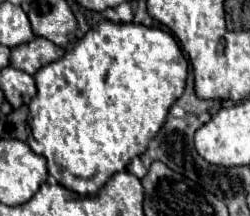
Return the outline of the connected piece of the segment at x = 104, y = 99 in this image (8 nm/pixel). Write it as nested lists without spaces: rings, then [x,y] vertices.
[[[103,20],[99,22],[97,28],[89,30],[77,44],[71,52],[67,52],[61,60],[57,62],[51,62],[49,66],[43,66],[37,74],[35,74],[35,82],[37,82],[37,96],[29,102],[29,112],[31,112],[31,134],[33,134],[33,140],[29,142],[31,150],[39,156],[43,156],[47,160],[47,170],[49,174],[59,182],[63,184],[65,188],[81,194],[81,196],[87,196],[87,194],[97,194],[105,182],[117,174],[117,172],[123,172],[127,168],[127,164],[135,158],[135,156],[141,156],[145,150],[147,150],[147,144],[149,140],[159,132],[159,128],[163,126],[165,118],[167,118],[167,112],[169,108],[181,98],[183,90],[185,90],[185,80],[187,80],[187,60],[183,58],[175,38],[169,34],[169,32],[163,32],[159,28],[147,28],[147,26],[139,26],[139,24],[113,24],[109,20]]]

